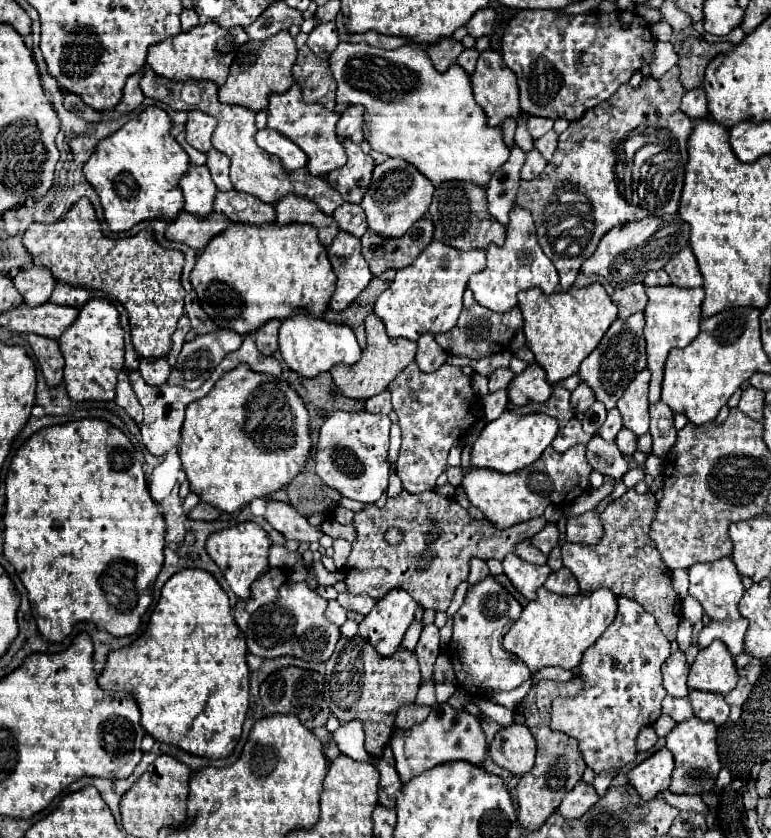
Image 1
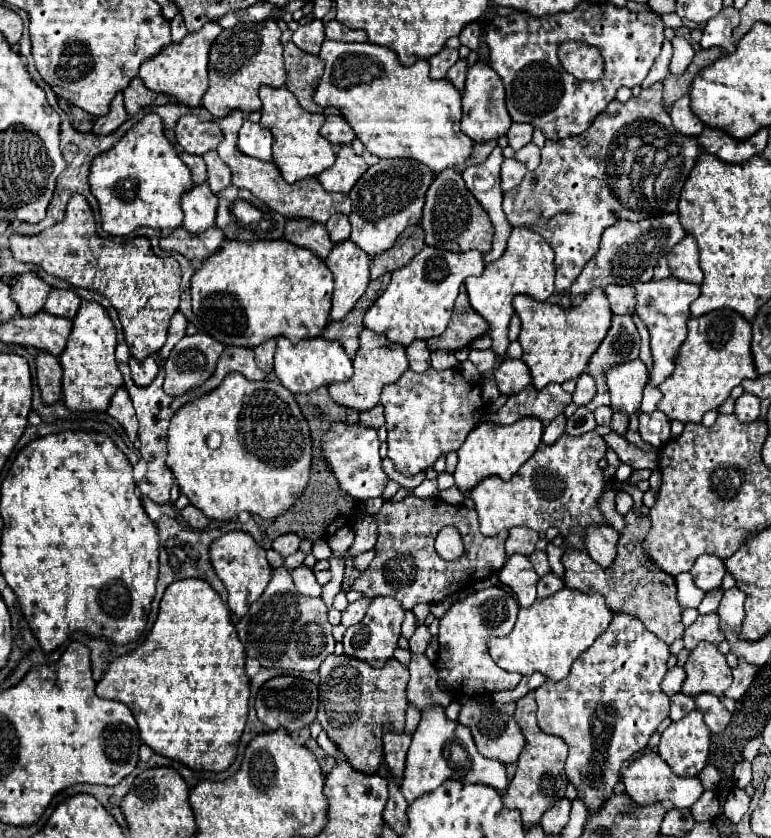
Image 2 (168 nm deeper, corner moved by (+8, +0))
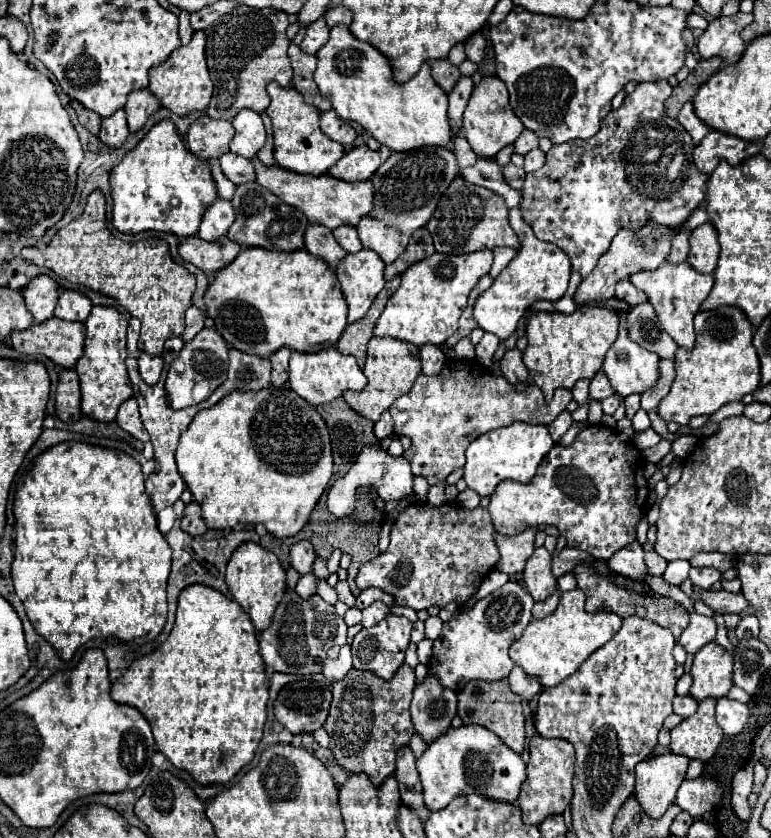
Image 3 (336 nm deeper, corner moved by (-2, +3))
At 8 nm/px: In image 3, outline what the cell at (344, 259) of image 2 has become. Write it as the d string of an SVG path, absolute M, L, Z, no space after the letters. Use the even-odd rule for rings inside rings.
M361 249L359 253L347 255L343 259L343 265L339 265L335 271L349 305L349 323L359 321L379 291L385 287L383 269L385 263L377 257L377 253Z

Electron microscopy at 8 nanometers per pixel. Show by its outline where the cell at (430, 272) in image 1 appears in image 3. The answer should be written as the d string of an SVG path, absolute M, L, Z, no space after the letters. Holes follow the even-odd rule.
M489 249L467 255L441 255L433 253L421 263L411 265L401 275L401 287L387 301L385 313L379 317L375 337L393 337L417 347L427 343L443 345L455 331L457 321L467 307L467 297L477 281L489 273L493 265L493 253Z

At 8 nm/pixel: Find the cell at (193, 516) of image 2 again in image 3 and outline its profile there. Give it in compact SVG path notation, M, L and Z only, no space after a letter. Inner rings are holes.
M191 501L187 507L185 507L185 515L181 519L181 529L193 537L197 535L203 535L207 531L205 523L203 523L203 517L201 517L201 507L199 503Z

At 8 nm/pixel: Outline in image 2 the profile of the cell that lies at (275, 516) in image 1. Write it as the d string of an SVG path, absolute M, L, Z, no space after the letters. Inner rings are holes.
M289 532L289 534L281 534L273 540L273 550L277 550L281 556L289 556L299 548L299 536Z

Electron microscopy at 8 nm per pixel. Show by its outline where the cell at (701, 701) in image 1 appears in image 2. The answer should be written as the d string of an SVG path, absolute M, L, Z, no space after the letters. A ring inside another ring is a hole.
M699 694L699 696L695 696L695 706L699 712L703 712L705 724L711 732L721 732L731 720L731 714L727 712L727 708L723 706L719 696Z

